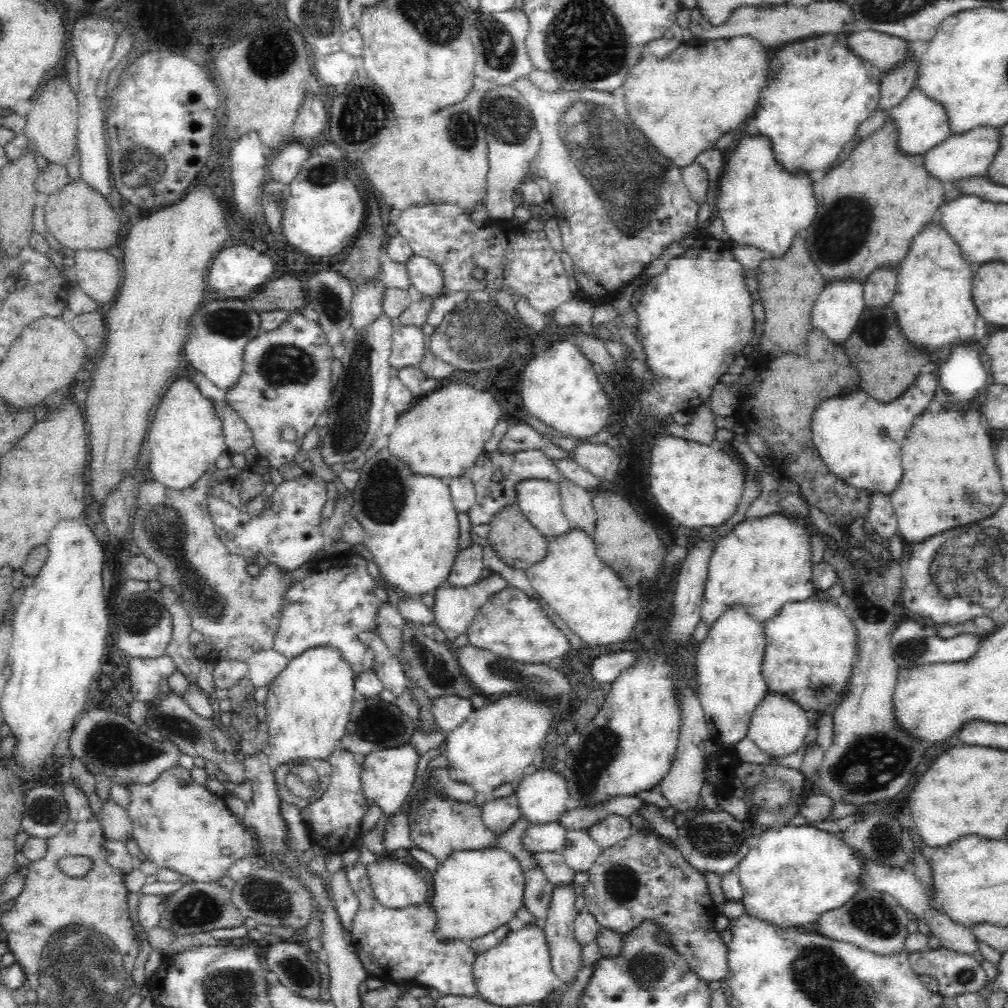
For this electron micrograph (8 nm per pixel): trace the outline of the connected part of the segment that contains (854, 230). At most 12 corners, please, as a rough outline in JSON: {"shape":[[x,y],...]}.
{"shape":[[888,118],[813,182],[825,284],[898,268],[946,186]]}

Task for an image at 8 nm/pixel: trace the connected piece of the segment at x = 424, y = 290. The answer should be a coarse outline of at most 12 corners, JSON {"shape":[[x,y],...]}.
{"shape":[[429,258],[405,262],[410,282],[423,295],[442,294],[444,275]]}

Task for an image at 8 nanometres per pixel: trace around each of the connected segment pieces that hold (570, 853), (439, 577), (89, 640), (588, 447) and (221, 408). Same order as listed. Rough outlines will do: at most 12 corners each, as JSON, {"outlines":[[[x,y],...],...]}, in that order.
{"outlines":[[[567,830],[560,849],[575,872],[587,872],[602,851],[586,830]],[[384,447],[351,494],[382,579],[414,598],[460,552],[449,486]],[[58,520],[15,610],[2,718],[46,766],[108,636],[104,550]],[[577,443],[571,458],[612,483],[619,454],[606,443]],[[212,400],[222,421],[226,452],[253,446],[245,420],[227,403]]]}

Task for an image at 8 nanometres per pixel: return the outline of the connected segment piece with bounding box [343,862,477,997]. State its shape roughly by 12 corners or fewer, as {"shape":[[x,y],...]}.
{"shape":[[367,865],[343,867],[371,983],[477,994],[469,942],[440,943],[432,907],[386,908]]}

